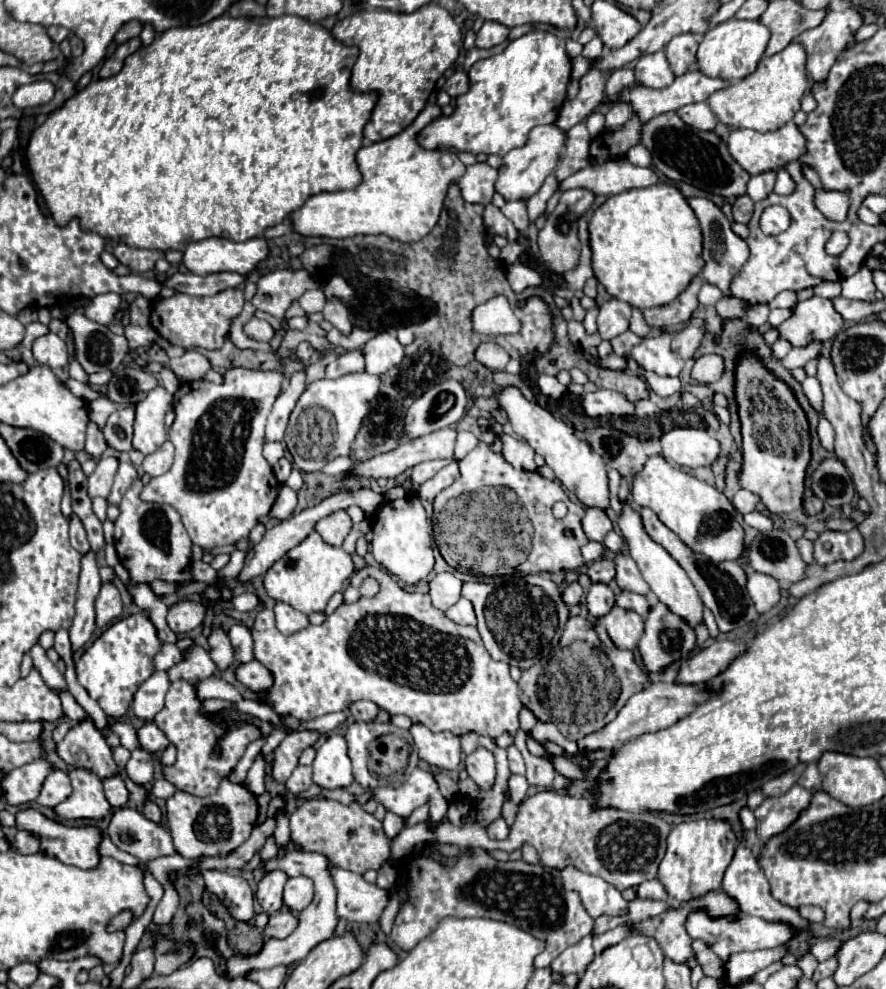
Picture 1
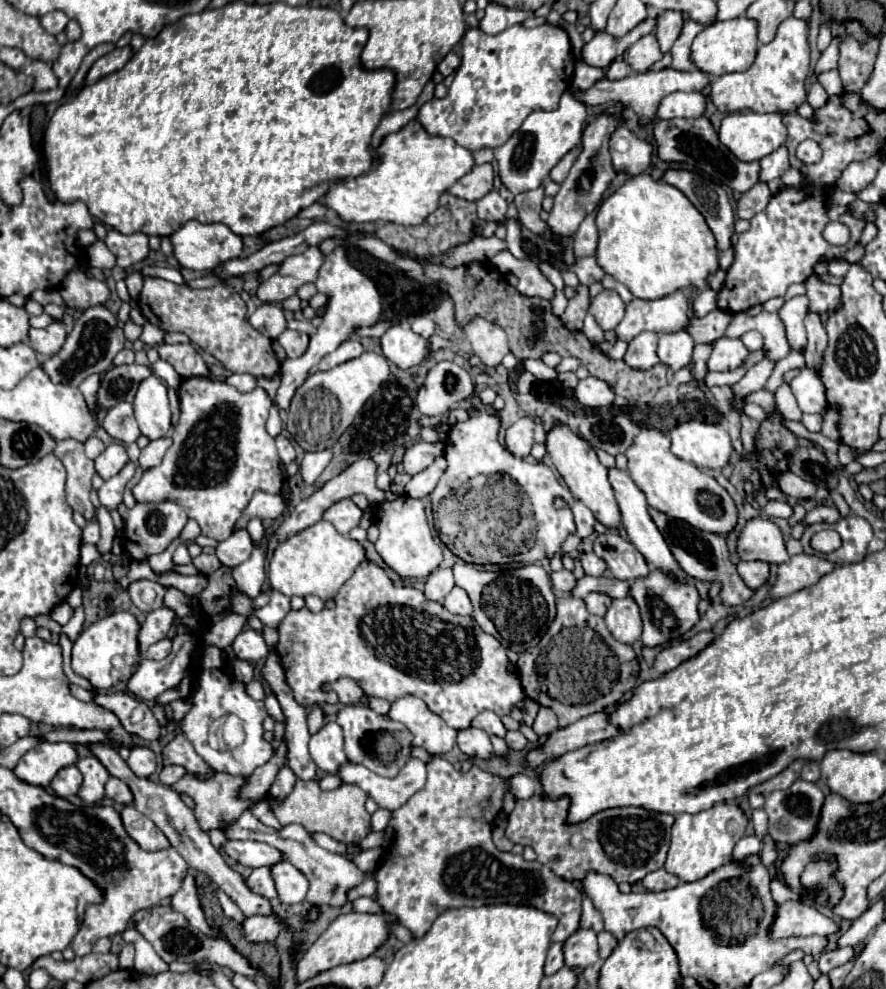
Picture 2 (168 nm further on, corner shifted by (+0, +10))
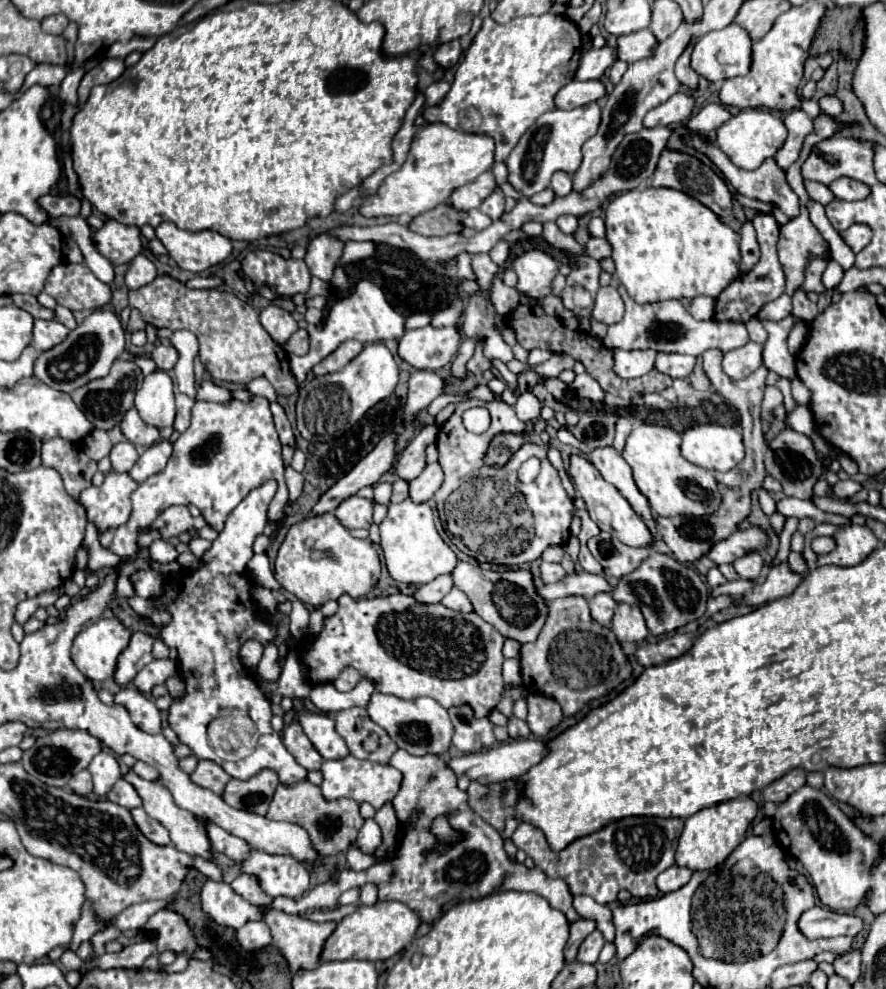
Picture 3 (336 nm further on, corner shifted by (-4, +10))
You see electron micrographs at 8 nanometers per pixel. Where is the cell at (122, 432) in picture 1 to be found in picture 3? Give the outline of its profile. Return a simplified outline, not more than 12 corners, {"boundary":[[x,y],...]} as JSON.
{"boundary":[[128,409],[120,429],[134,445],[154,445],[158,429]]}

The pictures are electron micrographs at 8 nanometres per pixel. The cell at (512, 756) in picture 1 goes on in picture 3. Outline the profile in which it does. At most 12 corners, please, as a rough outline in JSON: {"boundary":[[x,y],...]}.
{"boundary":[[508,717],[508,733],[514,741],[528,739],[524,721]]}

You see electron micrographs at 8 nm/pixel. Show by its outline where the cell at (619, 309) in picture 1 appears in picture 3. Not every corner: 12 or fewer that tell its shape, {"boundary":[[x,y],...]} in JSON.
{"boundary":[[614,285],[598,289],[592,315],[620,323],[624,301]]}

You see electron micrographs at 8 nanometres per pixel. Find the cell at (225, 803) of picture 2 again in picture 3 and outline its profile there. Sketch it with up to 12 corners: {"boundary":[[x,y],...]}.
{"boundary":[[198,761],[190,775],[196,785],[218,797],[230,775],[212,761]]}

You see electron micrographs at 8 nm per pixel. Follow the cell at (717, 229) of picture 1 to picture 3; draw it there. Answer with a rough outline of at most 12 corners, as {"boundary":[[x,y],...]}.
{"boundary":[[664,151],[654,187],[694,197],[732,223],[732,193],[696,157]]}

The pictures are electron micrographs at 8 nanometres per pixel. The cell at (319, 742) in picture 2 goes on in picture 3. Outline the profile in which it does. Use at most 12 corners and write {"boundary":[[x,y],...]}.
{"boundary":[[304,711],[304,733],[322,755],[338,761],[350,753],[330,715]]}

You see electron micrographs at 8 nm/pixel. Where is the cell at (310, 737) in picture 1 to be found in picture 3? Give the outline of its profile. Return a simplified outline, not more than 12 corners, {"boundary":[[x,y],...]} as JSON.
{"boundary":[[272,769],[240,781],[230,779],[230,807],[266,815],[278,787]]}

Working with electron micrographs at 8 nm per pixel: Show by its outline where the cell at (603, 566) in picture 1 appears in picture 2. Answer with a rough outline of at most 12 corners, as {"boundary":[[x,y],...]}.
{"boundary":[[582,553],[586,575],[600,577],[606,563],[594,553]]}

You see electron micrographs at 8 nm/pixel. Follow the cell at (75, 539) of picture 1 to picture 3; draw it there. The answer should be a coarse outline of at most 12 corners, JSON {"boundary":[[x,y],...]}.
{"boundary":[[154,659],[134,677],[142,693],[178,675],[178,661]]}

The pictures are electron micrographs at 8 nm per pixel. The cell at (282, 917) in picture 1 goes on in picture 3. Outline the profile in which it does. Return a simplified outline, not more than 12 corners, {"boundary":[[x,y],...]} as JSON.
{"boundary":[[252,921],[236,931],[242,949],[258,951],[272,935],[264,921]]}

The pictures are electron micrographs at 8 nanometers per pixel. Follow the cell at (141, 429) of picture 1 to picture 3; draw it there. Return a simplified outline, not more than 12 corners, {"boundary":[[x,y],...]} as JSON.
{"boundary":[[156,369],[136,393],[136,411],[156,429],[176,415],[172,379]]}

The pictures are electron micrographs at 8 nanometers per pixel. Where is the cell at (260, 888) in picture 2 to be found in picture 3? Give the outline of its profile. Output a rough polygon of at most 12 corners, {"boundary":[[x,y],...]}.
{"boundary":[[242,873],[230,887],[252,905],[270,905],[254,875]]}

